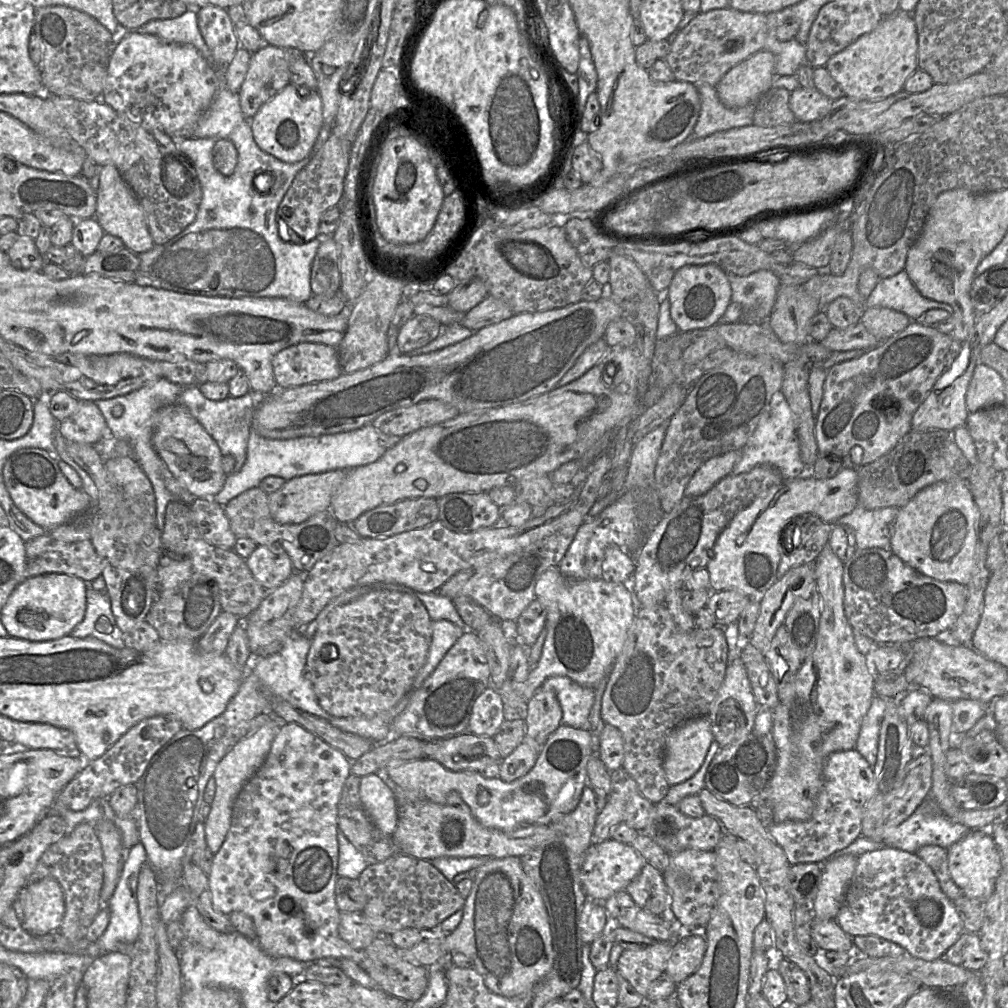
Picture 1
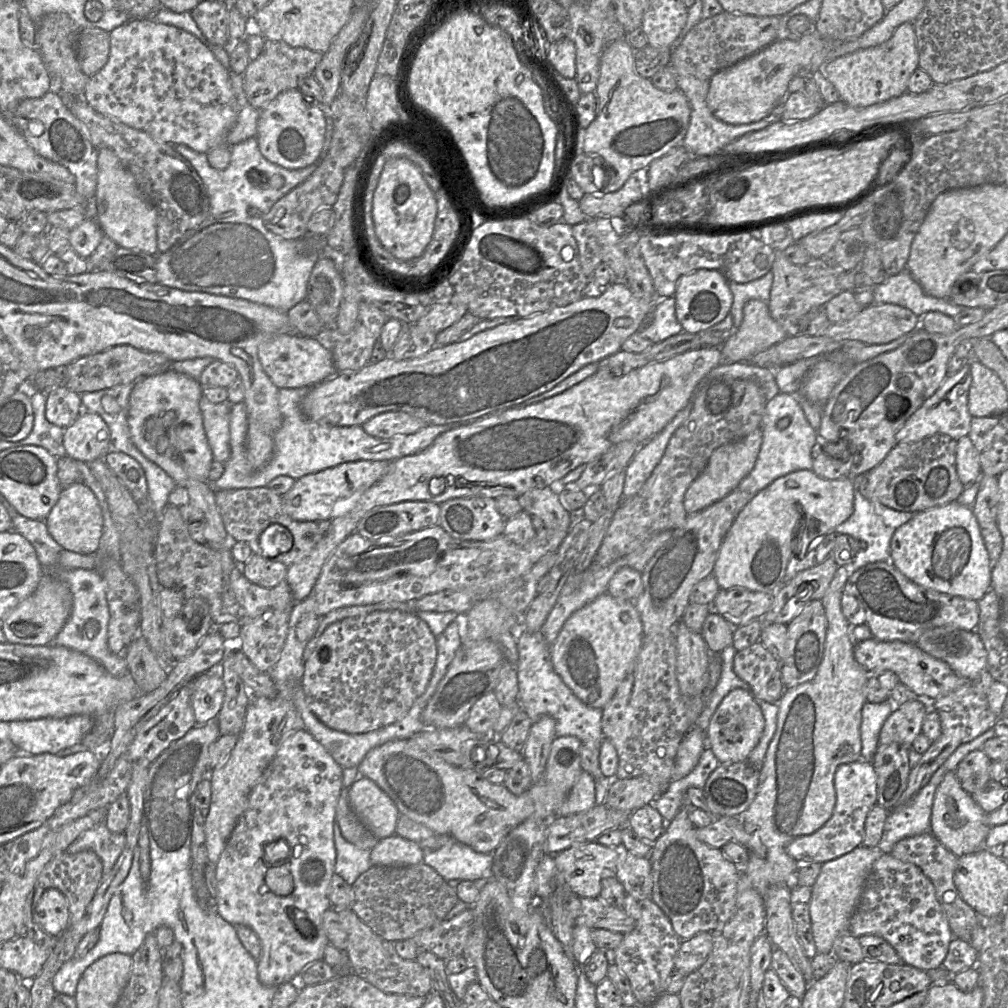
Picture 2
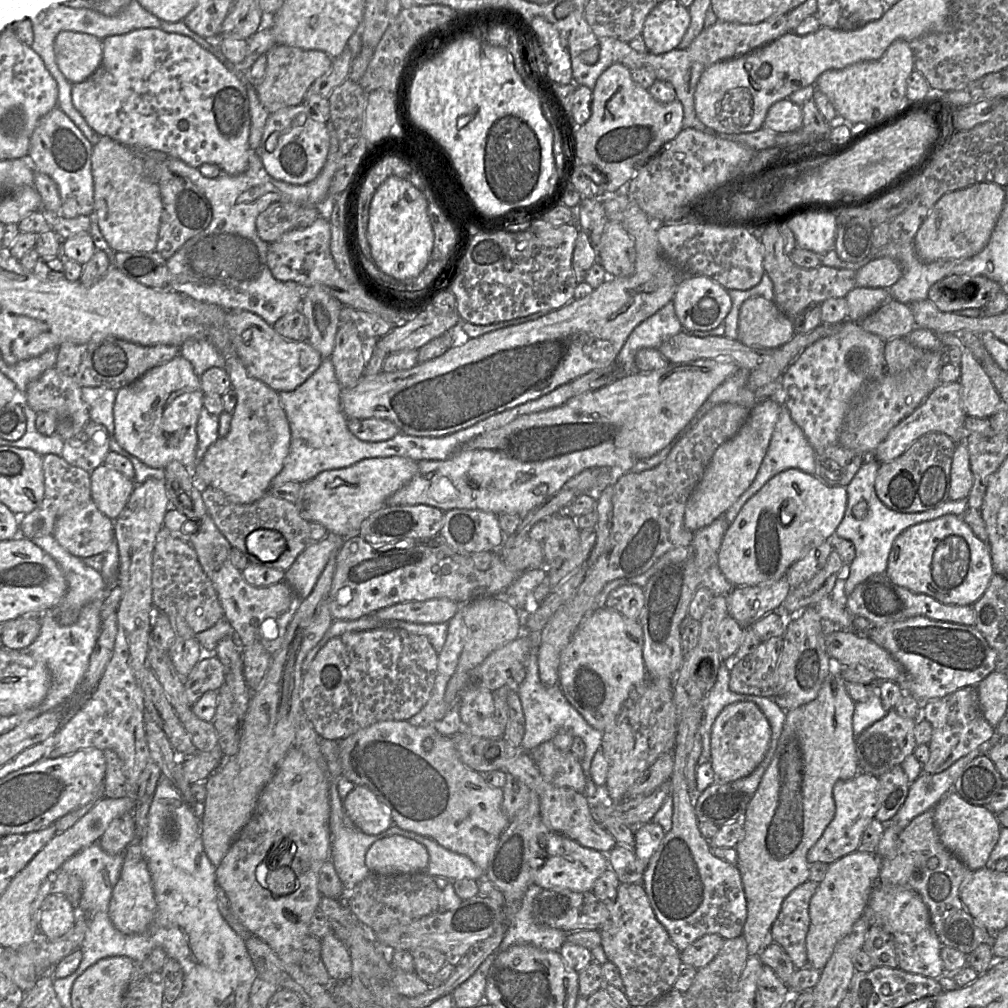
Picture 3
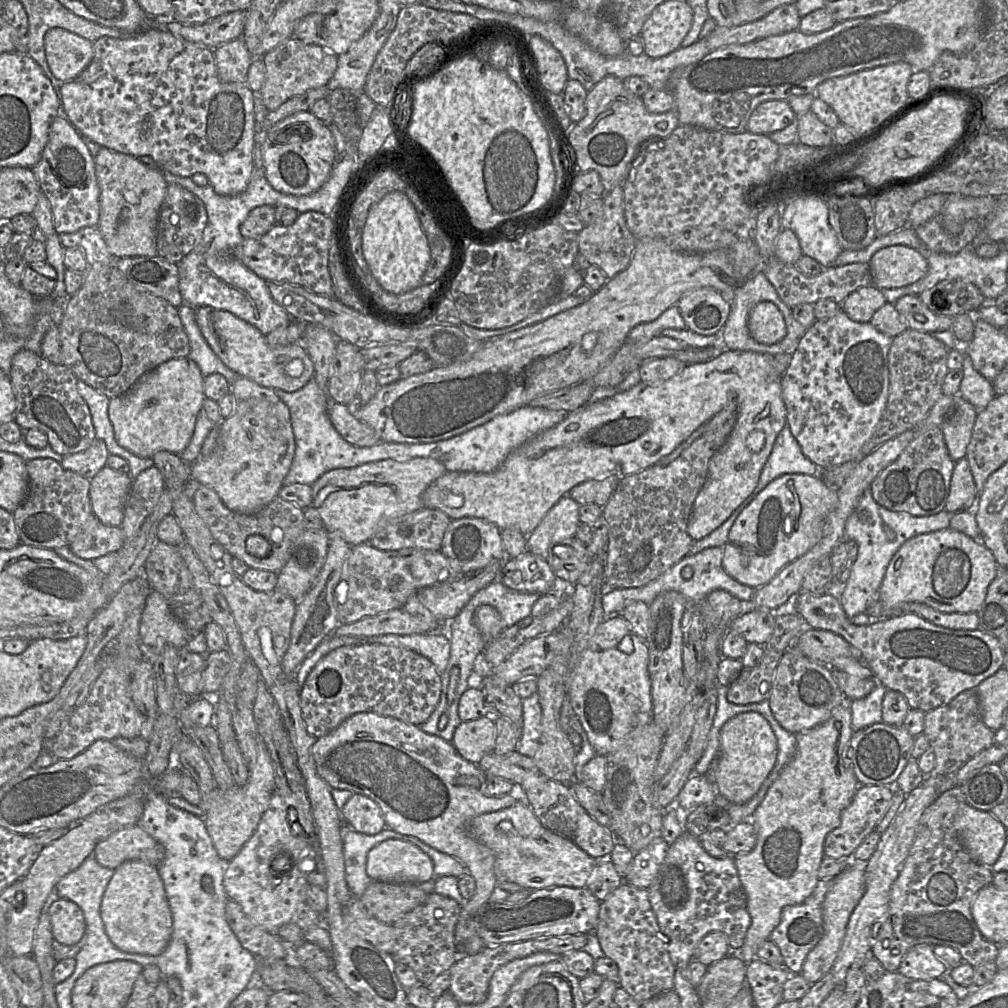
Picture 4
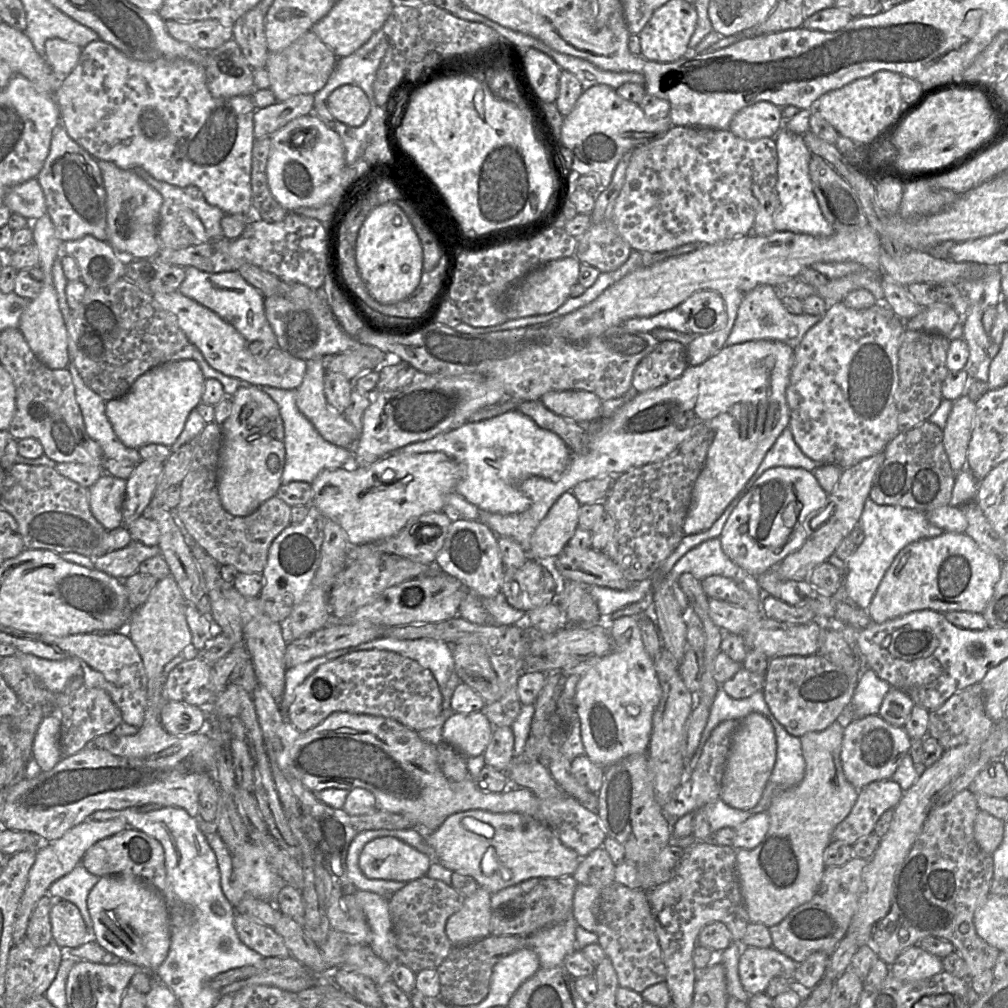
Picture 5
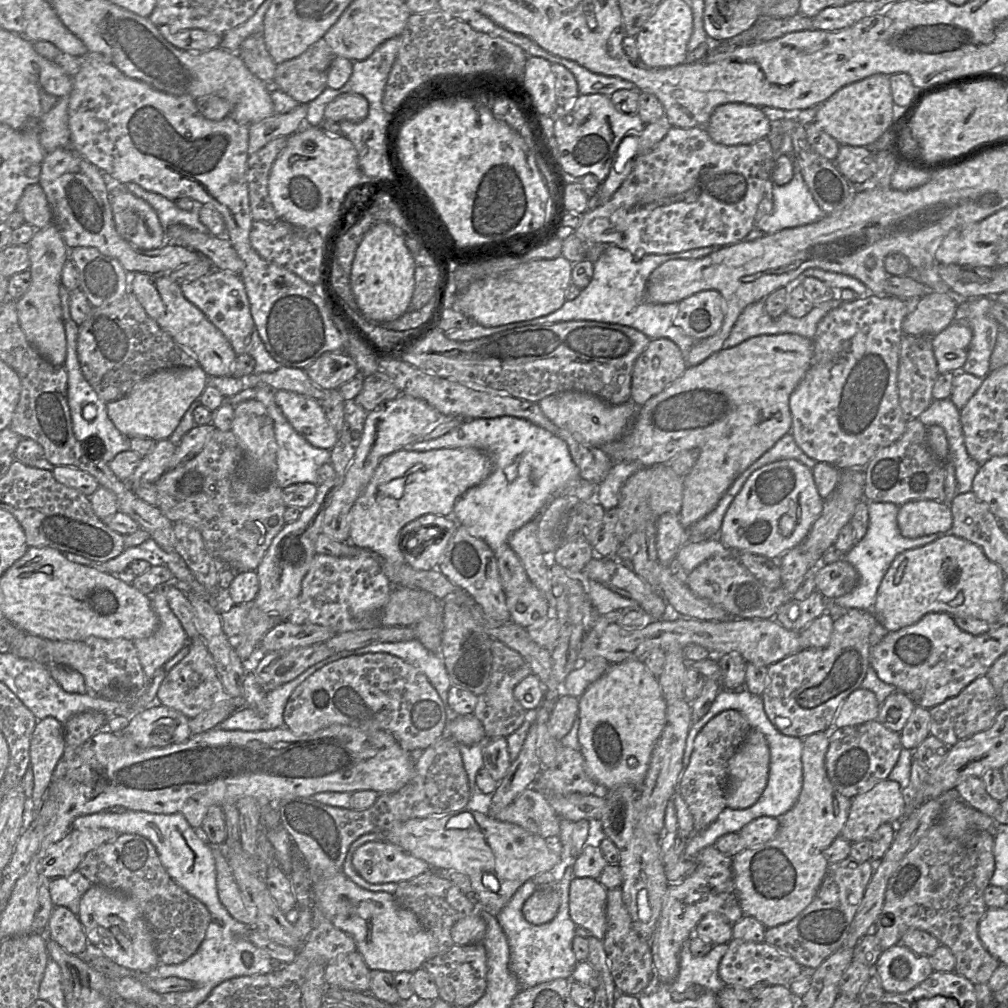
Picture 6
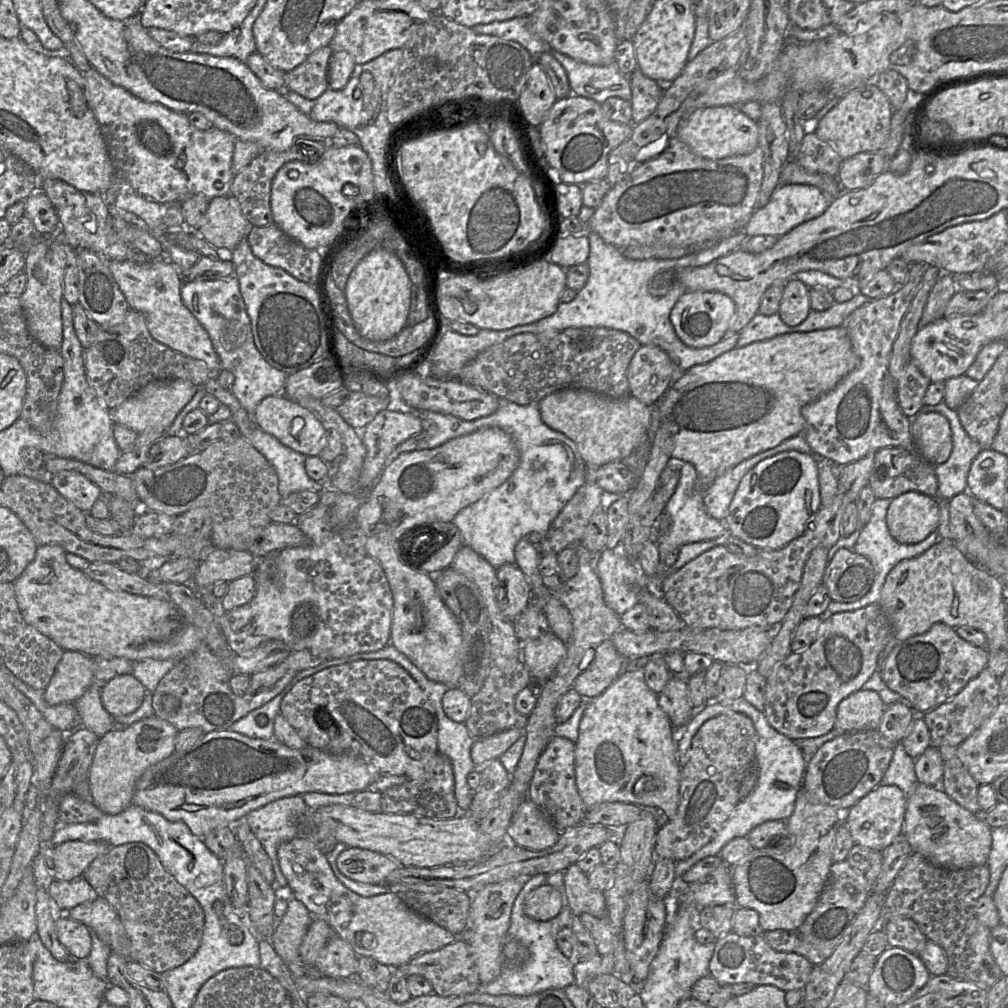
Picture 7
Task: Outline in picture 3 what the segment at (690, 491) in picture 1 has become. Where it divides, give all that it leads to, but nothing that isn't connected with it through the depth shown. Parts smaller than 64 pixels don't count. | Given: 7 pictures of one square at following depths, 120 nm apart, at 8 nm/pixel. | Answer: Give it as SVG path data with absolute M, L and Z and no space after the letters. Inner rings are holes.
M774 399L759 400L737 434L715 451L687 501L684 523L688 530L695 532L723 516L751 486L767 453L781 408L782 405Z

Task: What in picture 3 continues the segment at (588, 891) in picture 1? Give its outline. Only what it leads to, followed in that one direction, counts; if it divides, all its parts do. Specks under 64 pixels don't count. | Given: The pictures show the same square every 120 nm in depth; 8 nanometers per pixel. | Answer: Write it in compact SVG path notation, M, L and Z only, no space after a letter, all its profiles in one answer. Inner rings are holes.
M555 832L545 838L545 864L536 870L533 883L543 889L569 889L575 892L591 891L597 878L609 867L607 854L584 847L575 840Z

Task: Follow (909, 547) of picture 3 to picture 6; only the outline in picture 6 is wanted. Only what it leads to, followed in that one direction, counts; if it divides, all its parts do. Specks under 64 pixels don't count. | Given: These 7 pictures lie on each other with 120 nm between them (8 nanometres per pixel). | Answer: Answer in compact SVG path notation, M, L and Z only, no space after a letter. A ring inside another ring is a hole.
M948 533L925 546L906 550L894 559L880 583L871 611L888 632L913 625L928 613L973 617L996 626L1005 578L1003 570L989 560L979 546Z

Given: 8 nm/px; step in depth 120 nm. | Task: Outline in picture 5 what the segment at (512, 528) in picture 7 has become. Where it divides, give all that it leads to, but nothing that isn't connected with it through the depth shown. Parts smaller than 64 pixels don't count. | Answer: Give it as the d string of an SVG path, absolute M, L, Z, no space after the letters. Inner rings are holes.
M517 410L476 423L467 422L457 429L410 443L388 455L426 452L443 452L460 464L463 476L455 491L479 509L497 514L516 514L529 509L531 500L520 490L520 484L533 476L558 478L567 470L573 455L558 435L540 428Z

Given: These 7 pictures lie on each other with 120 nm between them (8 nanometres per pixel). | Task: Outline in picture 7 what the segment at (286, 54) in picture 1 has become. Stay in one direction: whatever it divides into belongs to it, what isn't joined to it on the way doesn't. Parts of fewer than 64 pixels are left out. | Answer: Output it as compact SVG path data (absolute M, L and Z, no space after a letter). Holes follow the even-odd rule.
M330 46L322 47L299 66L286 73L286 87L311 101L328 89L328 68L332 56Z

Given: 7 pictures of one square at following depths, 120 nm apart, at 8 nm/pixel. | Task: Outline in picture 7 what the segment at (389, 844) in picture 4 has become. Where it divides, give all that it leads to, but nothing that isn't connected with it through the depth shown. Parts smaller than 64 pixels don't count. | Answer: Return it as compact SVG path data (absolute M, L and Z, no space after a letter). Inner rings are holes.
M355 847L343 850L336 864L344 876L365 884L383 883L391 872L403 867L391 857Z

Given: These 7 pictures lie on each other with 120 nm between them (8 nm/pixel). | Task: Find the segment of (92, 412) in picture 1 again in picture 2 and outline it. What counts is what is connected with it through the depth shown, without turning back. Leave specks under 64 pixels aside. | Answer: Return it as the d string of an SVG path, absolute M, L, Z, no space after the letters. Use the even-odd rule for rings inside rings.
M82 411L75 421L64 429L63 445L67 457L90 464L102 459L111 450L110 431L105 421L99 415Z

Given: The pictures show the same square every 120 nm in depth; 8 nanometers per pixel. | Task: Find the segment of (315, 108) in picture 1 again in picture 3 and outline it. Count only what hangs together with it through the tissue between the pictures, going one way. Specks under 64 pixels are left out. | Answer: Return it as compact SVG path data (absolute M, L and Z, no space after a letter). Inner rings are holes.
M300 103L269 114L256 151L272 178L291 184L306 184L312 181L324 166L329 145L326 124L305 103Z

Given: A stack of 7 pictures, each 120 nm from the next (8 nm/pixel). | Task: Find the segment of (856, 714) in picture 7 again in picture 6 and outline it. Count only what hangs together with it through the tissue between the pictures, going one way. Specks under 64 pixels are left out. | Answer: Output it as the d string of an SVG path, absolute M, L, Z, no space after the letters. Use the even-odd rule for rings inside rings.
M858 688L842 703L834 720L834 726L835 728L857 726L876 720L880 706L872 691Z

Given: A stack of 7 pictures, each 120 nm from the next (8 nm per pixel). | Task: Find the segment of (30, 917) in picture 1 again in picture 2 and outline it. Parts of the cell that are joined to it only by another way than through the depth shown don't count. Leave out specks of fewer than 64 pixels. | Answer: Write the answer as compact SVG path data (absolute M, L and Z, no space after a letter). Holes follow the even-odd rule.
M55 888L45 890L33 911L34 922L47 934L58 937L69 926L69 919L66 897Z

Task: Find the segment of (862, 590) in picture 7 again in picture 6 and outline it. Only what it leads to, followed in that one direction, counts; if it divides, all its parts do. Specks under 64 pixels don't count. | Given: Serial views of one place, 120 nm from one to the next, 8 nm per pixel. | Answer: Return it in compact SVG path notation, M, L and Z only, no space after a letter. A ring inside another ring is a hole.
M847 560L821 564L815 574L816 589L826 600L834 600L854 591L860 575Z

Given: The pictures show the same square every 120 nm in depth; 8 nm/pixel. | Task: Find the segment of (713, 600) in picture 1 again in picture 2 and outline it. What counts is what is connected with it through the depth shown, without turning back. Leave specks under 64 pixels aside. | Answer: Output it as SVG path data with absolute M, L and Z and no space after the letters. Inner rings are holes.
M734 587L719 591L713 601L712 611L734 627L740 627L762 617L770 609L772 602L773 593Z

